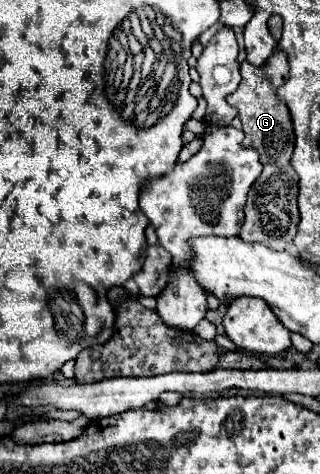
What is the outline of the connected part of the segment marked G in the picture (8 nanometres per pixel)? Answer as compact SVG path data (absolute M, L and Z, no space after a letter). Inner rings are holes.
M274 50L270 60L262 66L254 66L250 62L242 62L242 82L234 94L228 96L228 104L238 108L238 116L242 120L244 130L244 146L254 148L260 154L262 164L290 164L294 152L294 128L288 106L278 98L276 90L288 80L288 56L280 50Z

